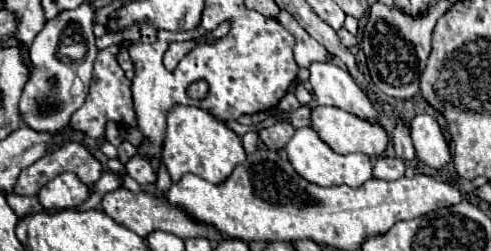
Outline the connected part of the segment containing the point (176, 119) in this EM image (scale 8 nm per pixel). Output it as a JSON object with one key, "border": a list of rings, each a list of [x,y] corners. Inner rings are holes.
{"border":[[[174,105],[168,111],[168,129],[162,145],[162,161],[168,167],[172,183],[180,181],[182,175],[194,173],[210,183],[222,183],[236,165],[246,161],[242,139],[208,109]]]}

